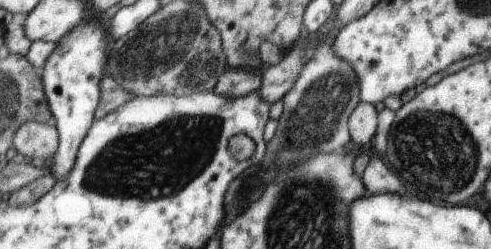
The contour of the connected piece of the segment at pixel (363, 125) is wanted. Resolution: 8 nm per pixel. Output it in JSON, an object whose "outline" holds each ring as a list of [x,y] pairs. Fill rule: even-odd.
{"outline":[[[360,101],[352,113],[348,114],[347,123],[352,147],[363,150],[363,144],[367,144],[373,138],[378,123],[375,108],[371,103]]]}

